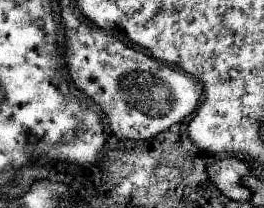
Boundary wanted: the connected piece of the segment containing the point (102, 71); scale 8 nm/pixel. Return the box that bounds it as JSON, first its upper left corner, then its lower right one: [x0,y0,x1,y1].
[66,23,202,139]

